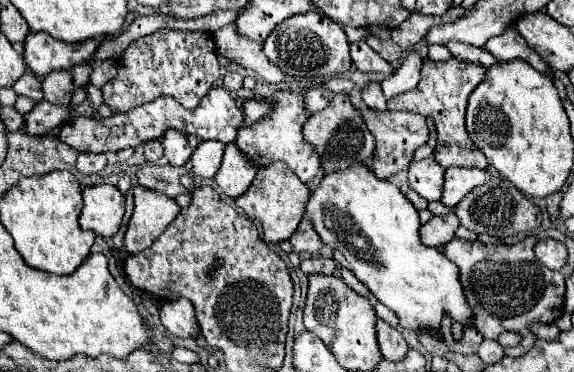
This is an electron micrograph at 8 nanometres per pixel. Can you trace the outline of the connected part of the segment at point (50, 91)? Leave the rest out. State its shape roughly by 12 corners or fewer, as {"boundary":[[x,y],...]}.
{"boundary":[[70,71],[42,79],[44,99],[68,105],[74,93]]}

